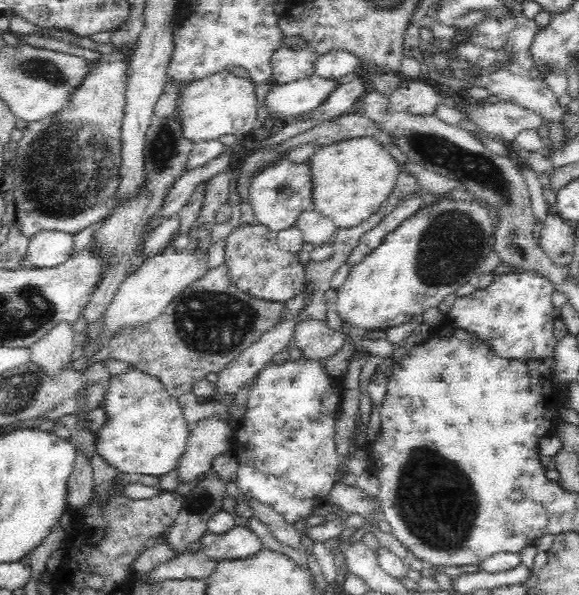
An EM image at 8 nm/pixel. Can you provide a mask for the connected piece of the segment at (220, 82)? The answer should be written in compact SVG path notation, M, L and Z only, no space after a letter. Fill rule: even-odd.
M227 69L214 71L190 82L184 90L180 111L184 135L195 143L218 139L223 134L248 134L258 124L256 83L250 76L236 76Z

